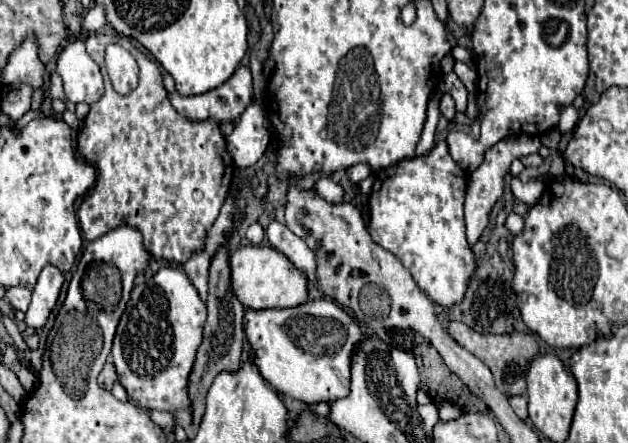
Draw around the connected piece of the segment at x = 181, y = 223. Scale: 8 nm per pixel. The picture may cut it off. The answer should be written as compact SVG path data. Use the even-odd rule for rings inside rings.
M91 33L85 41L85 47L87 47L87 53L93 57L93 61L101 67L101 73L105 79L105 95L97 103L91 103L91 109L81 125L79 139L77 139L77 153L85 163L93 165L97 171L95 185L93 189L89 189L87 197L83 199L77 211L81 233L87 241L93 241L119 225L129 225L143 233L145 247L149 249L155 261L165 259L165 261L183 265L193 251L201 249L205 233L209 231L209 225L213 225L213 221L217 219L217 213L233 181L235 165L231 155L227 153L225 137L221 137L219 125L213 119L191 123L171 107L167 91L161 81L161 69L157 61L141 53L129 37ZM109 43L123 45L139 63L139 85L125 97L113 91L111 81L105 73L103 55Z

